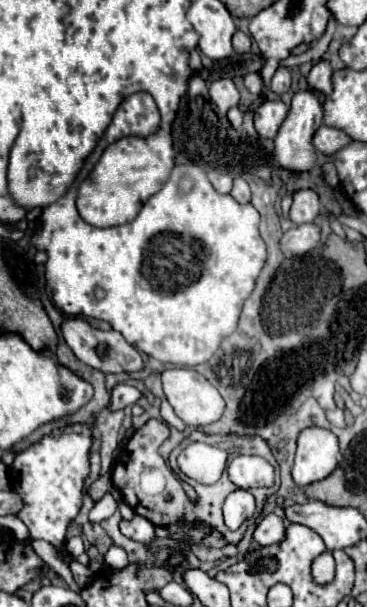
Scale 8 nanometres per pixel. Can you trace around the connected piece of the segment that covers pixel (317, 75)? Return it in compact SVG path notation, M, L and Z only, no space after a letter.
M320 60L320 62L316 62L316 64L312 66L310 74L306 76L306 82L308 82L308 88L310 88L310 90L316 90L316 92L328 96L328 94L332 92L332 82L330 82L330 78L332 78L332 68L330 68L330 64L328 64L326 60Z

